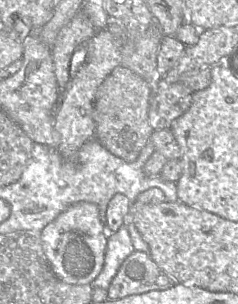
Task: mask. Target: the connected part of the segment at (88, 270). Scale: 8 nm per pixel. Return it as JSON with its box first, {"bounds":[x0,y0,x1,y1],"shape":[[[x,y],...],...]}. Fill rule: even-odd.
{"bounds":[40,202,108,285],"shape":[[[78,202],[69,206],[40,232],[44,254],[54,274],[72,285],[91,284],[104,265],[108,232],[99,216],[98,206],[90,202]]]}

